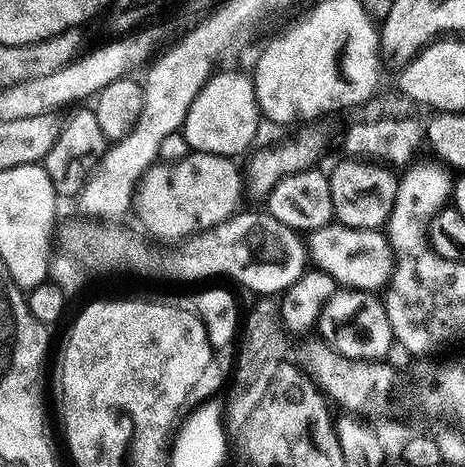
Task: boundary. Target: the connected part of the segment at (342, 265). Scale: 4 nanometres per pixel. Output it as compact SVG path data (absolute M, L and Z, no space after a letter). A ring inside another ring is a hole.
M337 221L309 232L308 255L313 266L328 273L339 288L378 293L394 276L394 250L381 230L360 231Z

